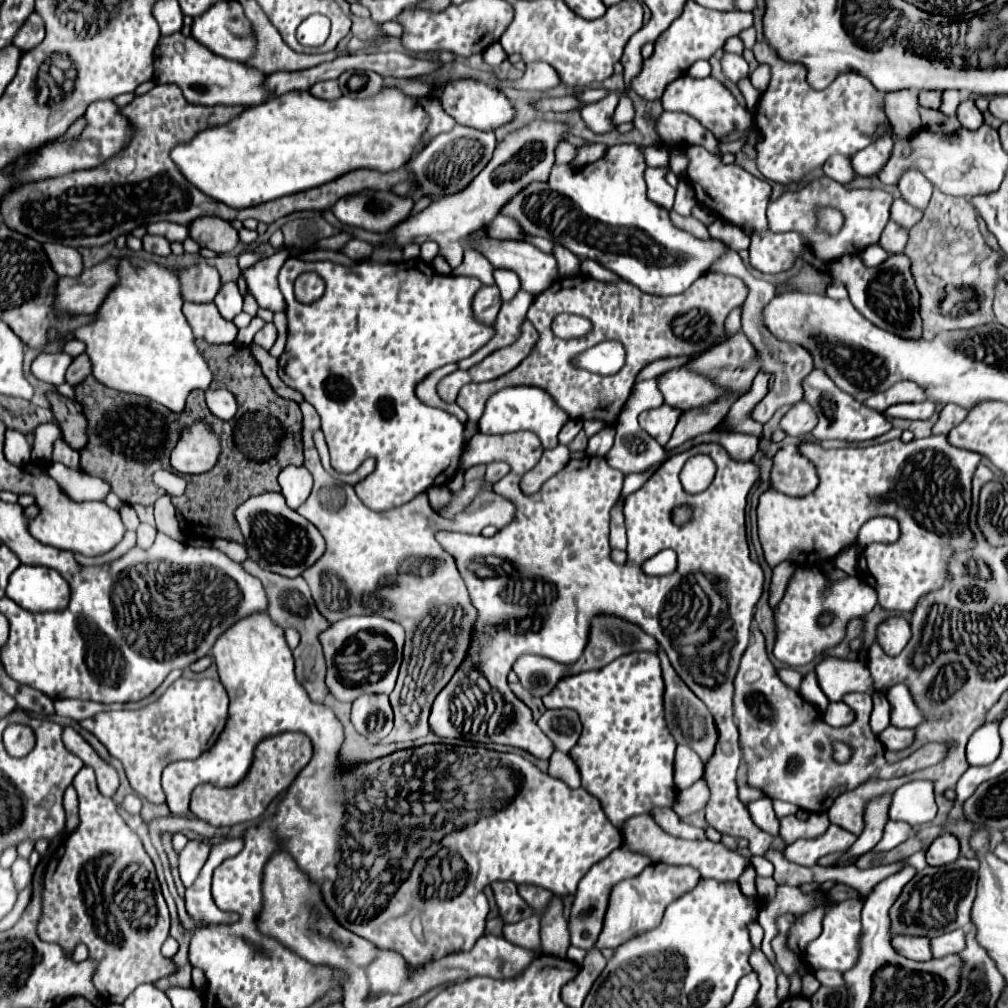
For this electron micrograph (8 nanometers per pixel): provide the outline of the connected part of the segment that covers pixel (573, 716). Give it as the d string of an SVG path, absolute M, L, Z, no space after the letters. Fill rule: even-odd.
M572 709L546 711L538 719L538 727L550 737L558 751L570 751L576 745L582 731L578 713Z

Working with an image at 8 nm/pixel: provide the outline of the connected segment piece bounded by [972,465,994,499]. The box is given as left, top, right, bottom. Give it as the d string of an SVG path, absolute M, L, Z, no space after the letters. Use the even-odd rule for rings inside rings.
M978 465L976 473L974 473L974 479L972 479L972 495L974 495L974 499L978 499L980 489L982 489L988 481L992 481L992 479L994 479L992 471L990 471L986 465Z

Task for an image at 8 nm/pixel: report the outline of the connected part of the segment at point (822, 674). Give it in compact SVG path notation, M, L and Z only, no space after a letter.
M826 657L816 667L816 677L824 693L836 693L836 701L842 701L848 693L876 693L872 675L864 661L844 661Z

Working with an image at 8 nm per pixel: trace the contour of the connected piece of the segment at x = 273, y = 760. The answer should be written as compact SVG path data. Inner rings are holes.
M282 733L268 737L258 743L254 751L254 763L250 767L248 777L230 789L218 789L212 785L200 785L192 793L192 813L198 815L202 821L216 825L216 827L232 827L236 823L246 823L262 817L266 807L288 789L288 785L296 779L296 775L308 765L312 759L312 741L304 733Z

